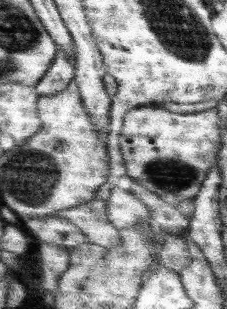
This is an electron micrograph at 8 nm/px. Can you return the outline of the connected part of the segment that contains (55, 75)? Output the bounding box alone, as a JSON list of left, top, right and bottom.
[34,50,74,98]

